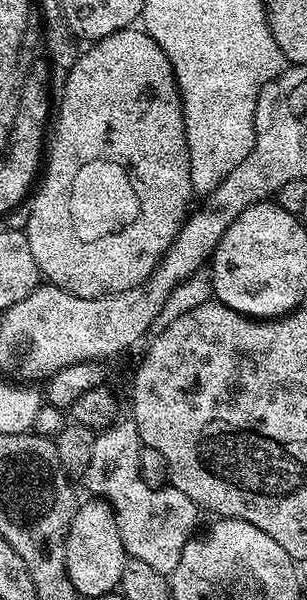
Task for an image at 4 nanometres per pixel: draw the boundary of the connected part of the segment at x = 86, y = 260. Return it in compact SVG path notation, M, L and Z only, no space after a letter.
M130 27L115 31L101 41L92 42L88 48L86 53L84 50L78 56L75 67L71 67L67 75L67 83L63 87L63 99L56 106L51 136L47 141L47 160L43 165L43 176L28 202L31 207L31 219L27 219L27 227L24 231L27 243L31 243L31 255L35 255L38 274L48 284L59 287L71 295L79 295L83 299L106 297L144 283L164 259L165 252L171 247L175 235L181 230L181 225L190 212L189 200L194 200L195 197L191 187L181 92L177 89L177 80L171 63L167 55L163 55L163 47L159 47L159 43L155 43L155 39L151 39L151 35L145 32L144 28Z

